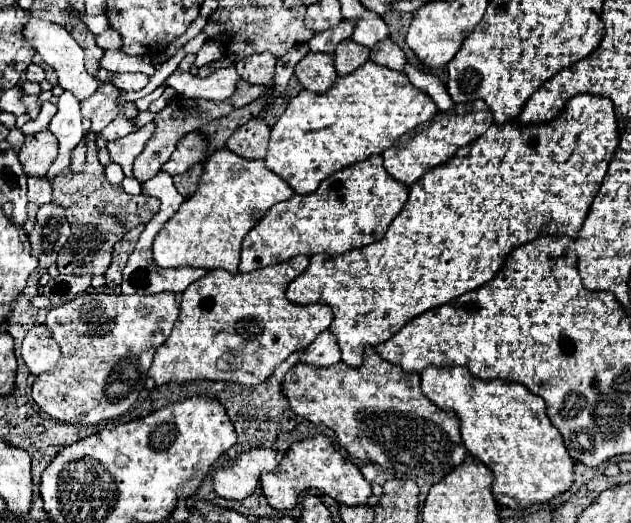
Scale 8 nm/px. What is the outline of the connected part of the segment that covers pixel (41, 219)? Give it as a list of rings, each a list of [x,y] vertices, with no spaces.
[[[43,204],[37,210],[35,228],[29,234],[33,256],[39,258],[39,268],[29,276],[27,286],[23,288],[25,298],[35,298],[39,294],[39,278],[45,274],[45,270],[57,260],[59,250],[69,238],[69,222],[65,218],[65,210],[59,204]]]

